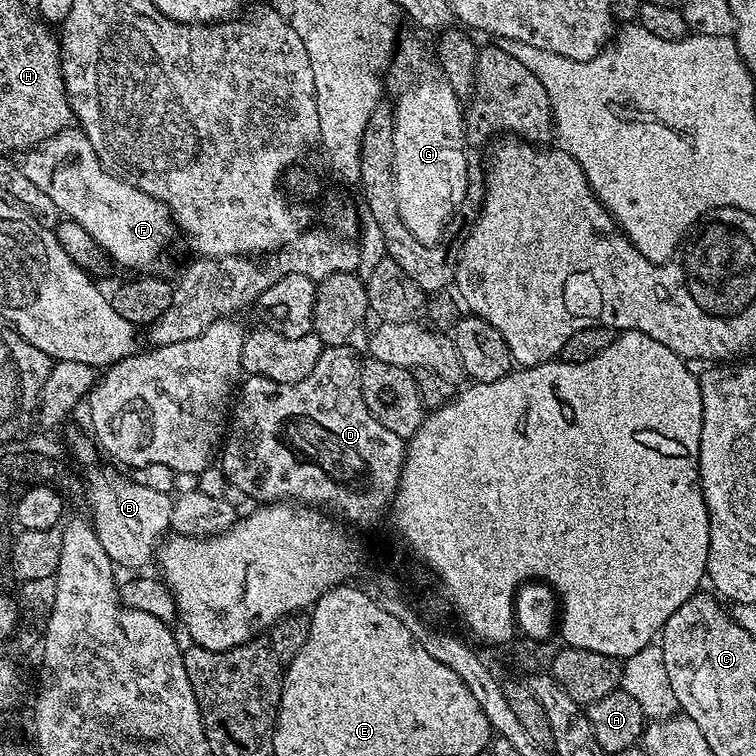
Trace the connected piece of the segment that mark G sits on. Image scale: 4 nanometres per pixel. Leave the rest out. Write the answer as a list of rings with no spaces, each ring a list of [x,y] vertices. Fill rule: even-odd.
[[[401,43],[399,47],[395,49],[394,55],[384,76],[385,87],[387,89],[388,87],[392,88],[392,92],[396,96],[394,106],[392,105],[392,137],[394,138],[392,186],[394,188],[395,205],[398,206],[399,217],[402,218],[402,222],[405,223],[406,228],[410,230],[410,234],[414,235],[414,238],[426,246],[434,246],[441,241],[439,238],[442,234],[442,230],[443,228],[447,227],[447,224],[455,213],[456,208],[459,207],[462,198],[465,196],[466,186],[468,185],[468,166],[470,162],[469,159],[466,158],[463,150],[460,148],[461,144],[463,146],[466,138],[466,124],[464,121],[462,104],[459,104],[458,98],[455,94],[457,91],[455,90],[455,87],[445,78],[443,69],[440,67],[439,63],[430,55],[429,49],[427,52],[427,50],[424,49],[420,44],[402,44],[403,43]]]

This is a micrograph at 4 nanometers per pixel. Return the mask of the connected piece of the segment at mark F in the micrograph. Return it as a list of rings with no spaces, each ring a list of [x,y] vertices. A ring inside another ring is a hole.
[[[79,127],[67,128],[27,149],[19,157],[18,167],[49,196],[61,217],[78,222],[97,249],[109,252],[124,268],[156,270],[164,251],[178,236],[176,222],[166,205],[107,172]]]

